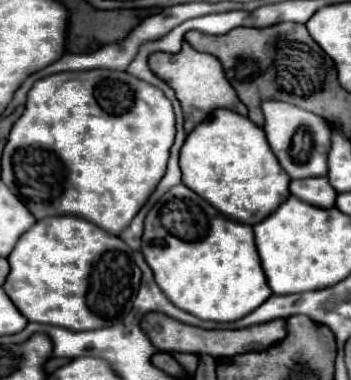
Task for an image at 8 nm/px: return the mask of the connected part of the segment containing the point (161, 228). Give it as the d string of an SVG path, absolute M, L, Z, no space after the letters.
M186 185L172 187L144 219L142 253L174 305L204 321L230 323L260 307L272 289L258 259L252 227L216 213Z

